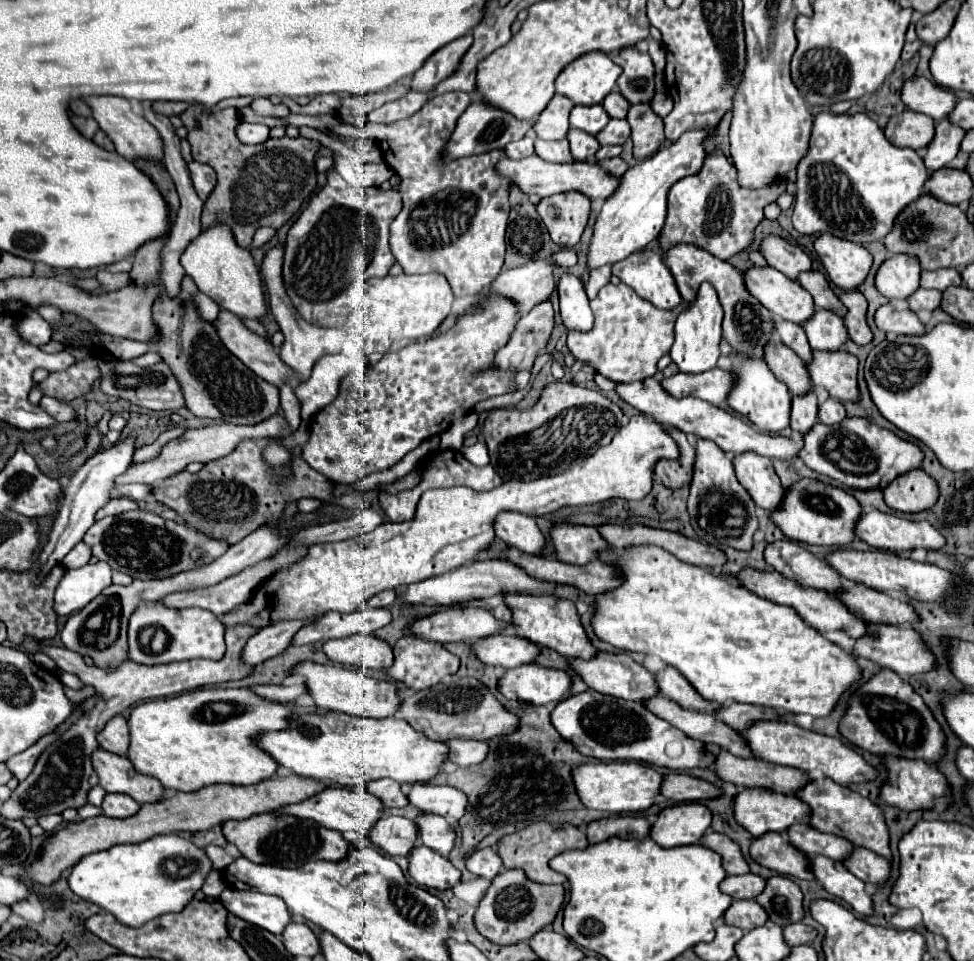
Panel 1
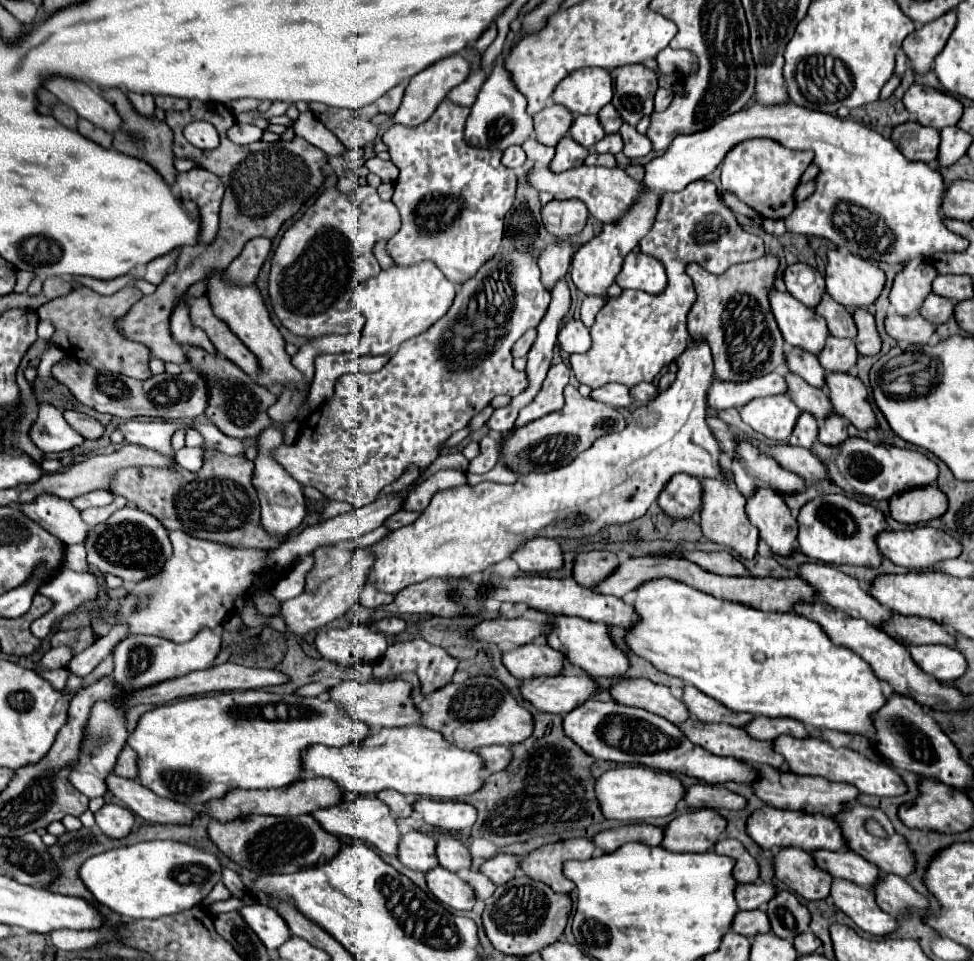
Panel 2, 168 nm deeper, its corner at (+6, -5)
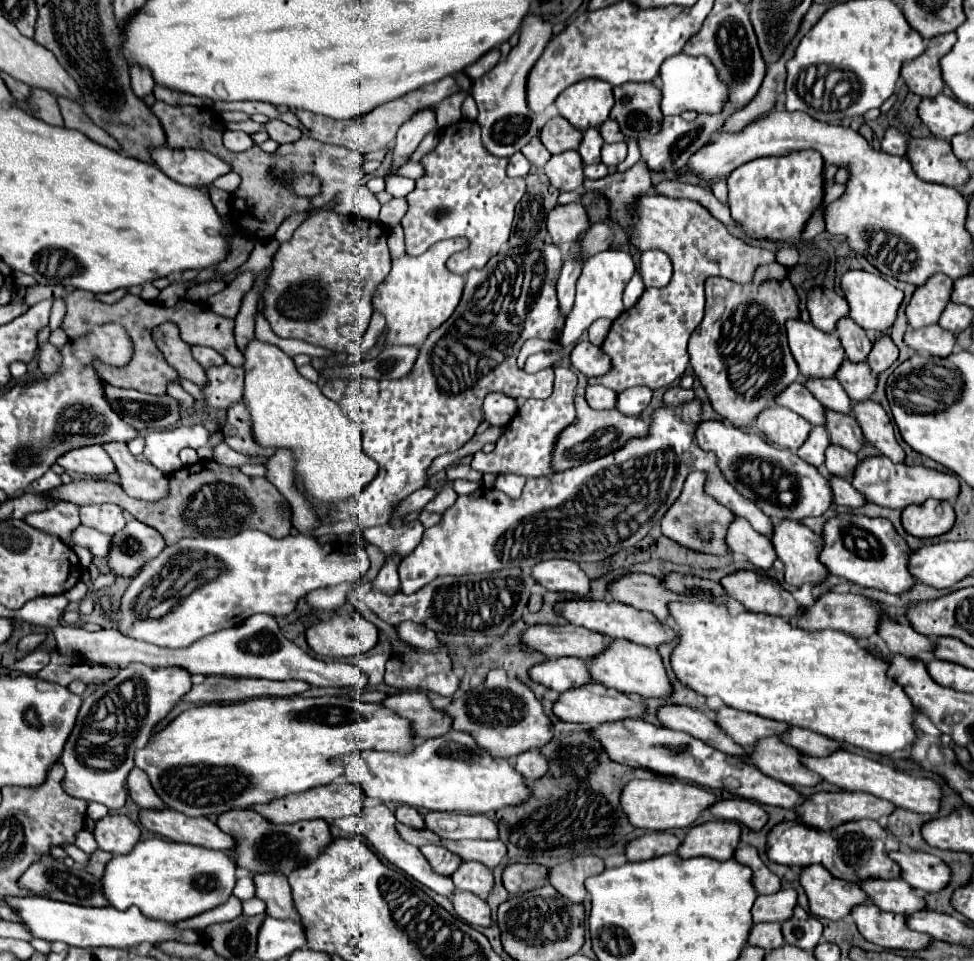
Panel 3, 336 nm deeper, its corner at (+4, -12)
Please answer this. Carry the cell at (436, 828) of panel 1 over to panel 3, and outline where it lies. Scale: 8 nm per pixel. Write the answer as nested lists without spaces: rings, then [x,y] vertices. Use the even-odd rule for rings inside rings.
[[[463,862],[451,878],[455,886],[459,886],[459,890],[467,890],[477,896],[491,894],[495,886],[491,870],[479,862]]]

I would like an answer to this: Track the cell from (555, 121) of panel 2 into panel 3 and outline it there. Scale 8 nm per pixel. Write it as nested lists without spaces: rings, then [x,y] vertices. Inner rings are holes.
[[[555,116],[551,118],[543,130],[541,130],[541,142],[543,146],[551,152],[551,154],[561,154],[567,150],[577,150],[581,140],[583,140],[583,132],[579,132],[577,128],[573,128],[565,118]]]

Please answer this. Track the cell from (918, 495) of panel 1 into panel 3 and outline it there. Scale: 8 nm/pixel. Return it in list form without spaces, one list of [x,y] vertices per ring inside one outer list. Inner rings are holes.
[[[927,500],[923,504],[911,504],[903,510],[903,528],[915,538],[935,538],[947,534],[955,524],[955,512],[949,502]]]

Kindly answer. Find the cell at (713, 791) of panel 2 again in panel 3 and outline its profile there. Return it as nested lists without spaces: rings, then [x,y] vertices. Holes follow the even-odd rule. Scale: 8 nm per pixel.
[[[743,798],[721,800],[721,802],[713,804],[709,810],[717,820],[739,822],[739,824],[749,826],[751,830],[761,830],[769,820],[769,814],[763,812],[763,808],[757,802],[743,800]]]

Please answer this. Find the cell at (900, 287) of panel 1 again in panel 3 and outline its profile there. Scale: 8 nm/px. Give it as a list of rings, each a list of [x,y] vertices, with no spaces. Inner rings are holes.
[[[935,274],[929,282],[915,290],[909,306],[907,306],[907,320],[909,326],[919,330],[939,322],[941,312],[951,302],[953,280],[945,274]]]

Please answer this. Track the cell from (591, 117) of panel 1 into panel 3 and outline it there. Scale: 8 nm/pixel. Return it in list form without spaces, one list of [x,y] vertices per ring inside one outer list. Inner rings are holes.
[[[597,128],[583,132],[583,142],[579,146],[579,154],[581,154],[583,162],[585,164],[599,164],[601,162],[601,158],[599,158],[601,146],[603,146],[603,138]]]

